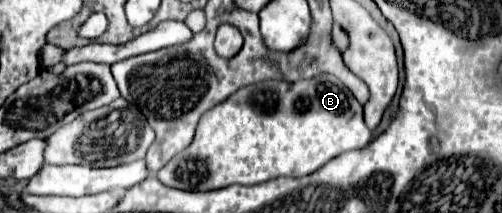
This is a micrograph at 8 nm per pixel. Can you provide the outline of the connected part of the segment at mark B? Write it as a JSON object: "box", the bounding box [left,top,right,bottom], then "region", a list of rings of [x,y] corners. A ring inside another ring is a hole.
{"box":[157,76,371,190],"region":[[[317,76],[313,80],[299,80],[297,84],[289,84],[289,82],[281,82],[281,80],[265,80],[253,86],[245,86],[239,92],[235,92],[233,96],[229,96],[229,100],[217,104],[215,108],[211,108],[209,112],[205,112],[199,120],[193,144],[189,148],[185,148],[185,152],[179,152],[177,156],[173,156],[173,160],[169,160],[169,164],[165,164],[159,172],[157,178],[171,188],[179,188],[179,190],[219,190],[231,184],[243,184],[243,186],[253,186],[253,184],[261,184],[279,176],[307,176],[313,174],[317,168],[321,168],[323,164],[327,164],[331,158],[347,152],[347,150],[357,150],[363,148],[371,142],[371,130],[367,128],[367,124],[363,122],[363,106],[357,102],[357,98],[351,94],[351,90],[335,76]]]}

